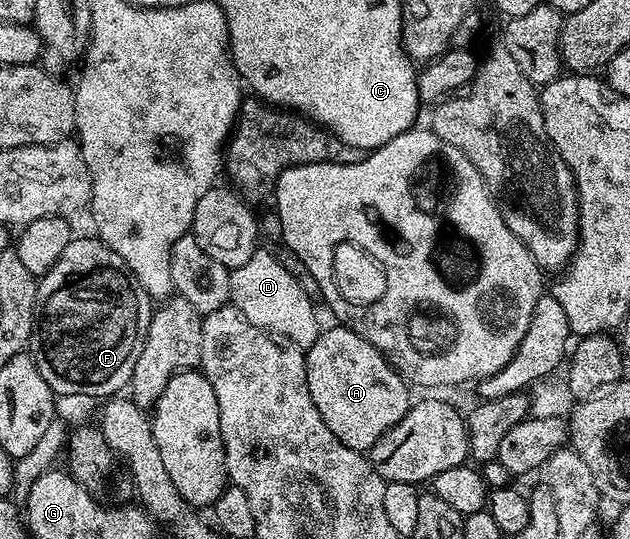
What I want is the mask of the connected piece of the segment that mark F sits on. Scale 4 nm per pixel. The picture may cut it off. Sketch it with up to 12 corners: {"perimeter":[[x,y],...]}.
{"perimeter":[[98,237],[38,279],[56,395],[128,389],[153,302]]}

